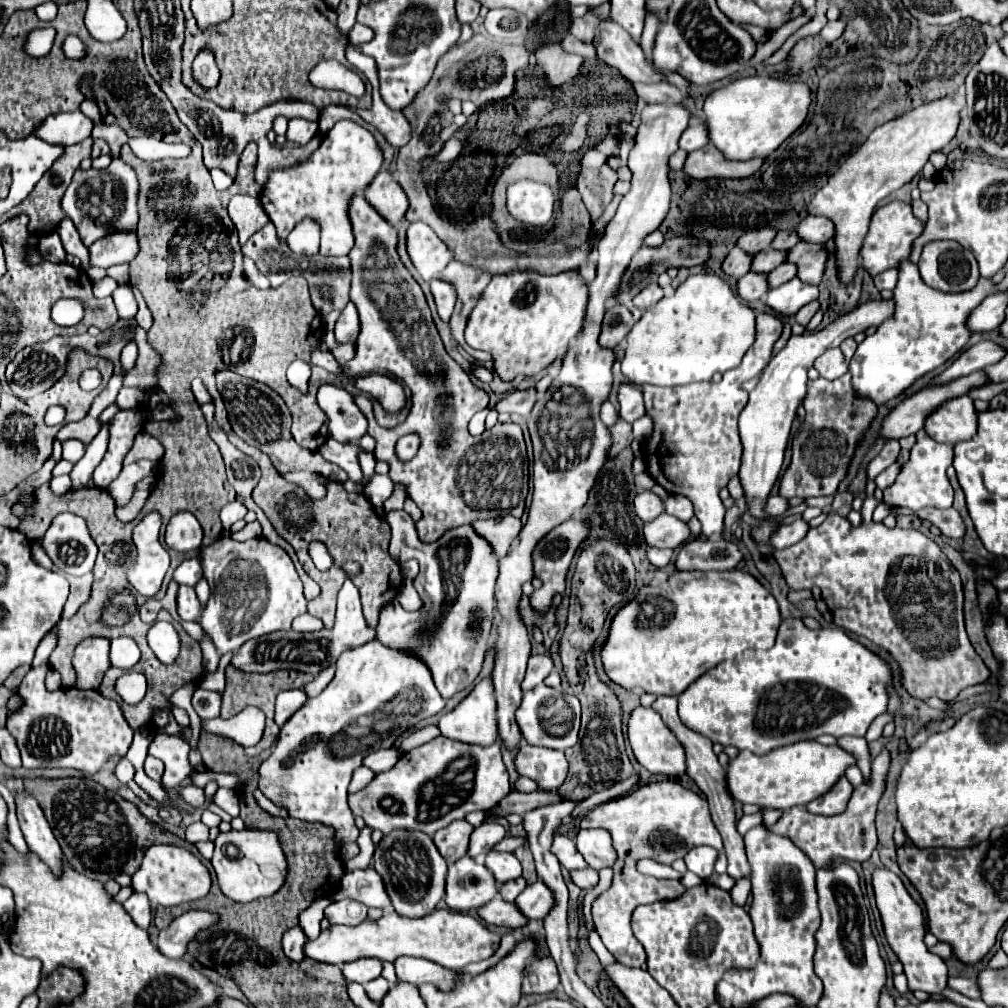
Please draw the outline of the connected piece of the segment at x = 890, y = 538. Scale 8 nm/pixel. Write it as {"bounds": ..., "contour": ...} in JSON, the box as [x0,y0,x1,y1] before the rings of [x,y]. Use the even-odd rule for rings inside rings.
{"bounds":[774,497,990,701],"contour":[[[867,497],[864,500],[860,511],[864,523],[860,527],[852,527],[850,521],[846,517],[840,517],[838,513],[828,513],[828,519],[820,527],[810,529],[800,543],[776,551],[774,557],[782,567],[782,573],[792,589],[812,589],[812,587],[822,589],[822,599],[826,601],[834,617],[834,625],[852,631],[856,635],[862,635],[894,655],[894,659],[902,665],[904,687],[912,697],[922,701],[930,697],[938,697],[942,701],[954,701],[962,689],[986,683],[990,679],[990,669],[982,663],[964,631],[964,593],[960,575],[954,569],[954,565],[946,559],[946,555],[940,551],[940,547],[919,530],[913,527],[889,529],[883,523],[872,521],[873,510],[880,501],[875,501],[877,500],[875,497]],[[916,625],[948,625],[948,653],[926,655],[924,651],[930,651],[934,647],[934,639],[928,639],[930,643],[924,645],[926,649],[924,647],[920,649],[916,645],[918,641],[916,629],[920,627]]]}

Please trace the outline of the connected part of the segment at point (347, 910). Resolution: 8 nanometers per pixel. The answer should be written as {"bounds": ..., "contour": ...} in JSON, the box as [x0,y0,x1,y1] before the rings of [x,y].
{"bounds":[326,901,368,925],"contour":[[[334,901],[326,907],[326,919],[332,925],[358,925],[366,921],[368,907],[358,901]]]}

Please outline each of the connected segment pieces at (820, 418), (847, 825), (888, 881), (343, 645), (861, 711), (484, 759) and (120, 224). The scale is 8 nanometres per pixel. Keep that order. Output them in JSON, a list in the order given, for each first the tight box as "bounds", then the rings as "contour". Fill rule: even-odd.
[{"bounds":[780,373,878,499],"contour":[[[850,373],[836,381],[828,381],[818,377],[816,381],[808,381],[808,391],[802,399],[802,405],[806,409],[804,423],[800,425],[800,431],[794,435],[792,441],[792,463],[784,471],[780,479],[780,495],[786,495],[786,499],[792,497],[824,497],[824,495],[834,495],[840,481],[846,477],[850,461],[854,457],[854,451],[858,447],[858,441],[870,427],[870,423],[876,419],[878,409],[870,399],[854,399],[854,391],[850,385]],[[808,457],[814,457],[814,467],[808,465]]]},{"bounds":[770,749,890,869],"contour":[[[882,749],[872,761],[870,779],[854,789],[846,811],[834,816],[822,816],[806,811],[806,807],[792,807],[792,809],[784,811],[780,821],[776,825],[772,825],[770,831],[790,837],[804,853],[808,853],[808,857],[814,861],[814,865],[818,869],[828,867],[828,863],[834,857],[842,857],[842,859],[858,861],[858,863],[868,861],[872,851],[876,849],[876,809],[878,809],[878,801],[886,789],[888,769],[890,769],[890,751]]]},{"bounds":[872,869,948,991],"contour":[[[876,869],[872,877],[874,893],[876,893],[876,905],[882,915],[886,939],[896,951],[898,959],[904,963],[904,973],[908,977],[908,987],[910,991],[944,991],[948,987],[948,969],[946,963],[928,951],[924,945],[924,915],[920,905],[908,895],[904,883],[896,873],[890,873],[888,869]]]},{"bounds":[232,581,376,673],"contour":[[[346,581],[338,593],[338,609],[336,621],[332,629],[320,629],[316,633],[298,633],[298,631],[274,631],[270,635],[262,635],[258,639],[246,641],[232,659],[232,665],[246,673],[270,673],[278,669],[294,669],[304,673],[320,673],[322,669],[336,665],[338,657],[354,647],[360,647],[376,637],[376,627],[370,627],[362,615],[360,595],[352,581]]]},{"bounds":[678,619,892,755],"contour":[[[784,619],[778,631],[778,639],[776,645],[768,651],[746,651],[744,657],[740,659],[730,659],[730,661],[722,661],[718,667],[714,667],[714,671],[708,671],[706,675],[702,675],[702,679],[698,679],[698,683],[692,683],[682,695],[678,695],[678,715],[682,719],[682,723],[690,725],[690,729],[706,735],[712,743],[720,743],[720,745],[734,745],[736,749],[748,749],[756,755],[764,755],[776,747],[784,747],[790,743],[798,743],[798,741],[806,741],[806,739],[816,739],[820,735],[834,735],[834,737],[844,737],[844,735],[856,735],[856,737],[864,737],[866,729],[870,727],[870,723],[886,713],[888,709],[888,685],[892,683],[892,669],[890,665],[880,659],[876,653],[868,651],[864,645],[860,645],[858,641],[850,639],[842,629],[832,627],[832,629],[820,629],[820,631],[812,631],[808,627],[804,627],[802,619]]]},{"bounds":[348,737,510,835],"contour":[[[436,737],[410,753],[360,793],[348,795],[354,815],[362,815],[366,825],[388,835],[394,829],[434,833],[454,819],[464,819],[470,811],[490,811],[510,793],[508,771],[502,763],[502,745],[470,747],[446,737]]]},{"bounds":[62,159,140,245],"contour":[[[112,159],[110,167],[106,169],[100,169],[100,171],[98,169],[88,169],[88,171],[78,169],[74,173],[72,183],[62,197],[62,211],[78,227],[84,243],[92,245],[96,239],[100,239],[102,235],[110,231],[136,227],[138,193],[140,193],[140,185],[138,185],[134,169],[126,165],[122,159]]]}]

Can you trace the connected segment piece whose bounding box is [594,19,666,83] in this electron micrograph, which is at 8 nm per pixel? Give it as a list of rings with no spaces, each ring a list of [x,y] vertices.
[[[606,19],[598,25],[594,47],[598,59],[618,69],[628,81],[638,81],[638,83],[666,81],[666,77],[648,63],[640,43],[638,41],[634,43],[634,39],[612,19]]]

